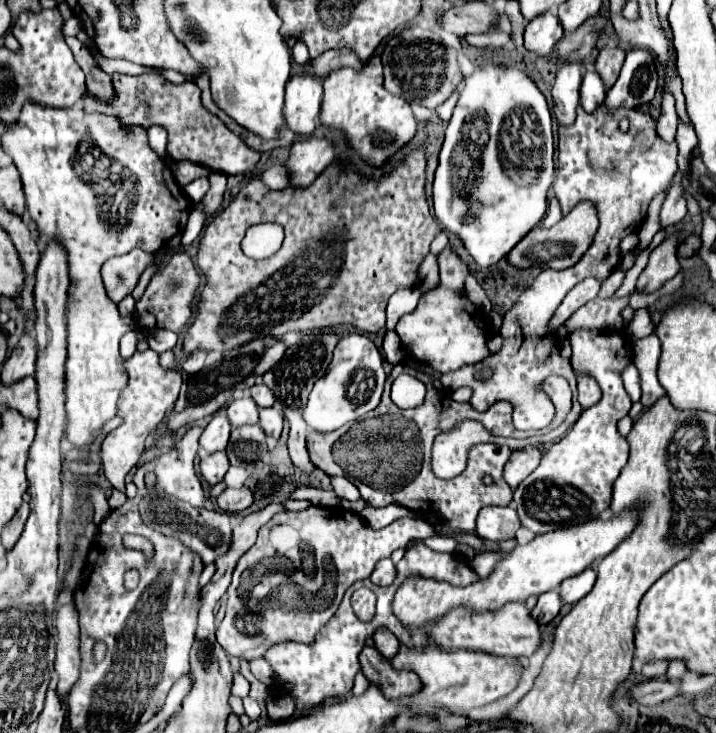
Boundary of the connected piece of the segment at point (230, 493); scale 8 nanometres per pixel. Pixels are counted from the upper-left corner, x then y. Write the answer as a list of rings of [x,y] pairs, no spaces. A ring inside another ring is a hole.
[[[243,486],[243,488],[227,488],[217,496],[217,506],[223,512],[231,512],[231,514],[243,512],[251,504],[253,504],[253,494],[251,494],[251,490],[247,486]]]

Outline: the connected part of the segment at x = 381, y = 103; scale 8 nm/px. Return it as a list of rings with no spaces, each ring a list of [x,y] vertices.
[[[373,56],[363,70],[339,68],[331,72],[325,82],[325,96],[321,104],[321,122],[325,126],[341,128],[351,146],[373,166],[381,166],[397,150],[401,150],[415,136],[415,116],[411,106],[401,98],[385,90],[383,66],[379,56]]]

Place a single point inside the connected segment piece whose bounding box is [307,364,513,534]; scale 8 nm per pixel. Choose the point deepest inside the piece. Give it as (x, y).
(405, 477)

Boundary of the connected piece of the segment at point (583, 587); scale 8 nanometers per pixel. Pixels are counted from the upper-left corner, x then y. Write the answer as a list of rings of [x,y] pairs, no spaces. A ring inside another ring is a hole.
[[[587,568],[587,570],[583,570],[581,574],[563,580],[561,592],[559,592],[561,600],[567,602],[567,604],[579,602],[583,596],[587,596],[587,594],[591,592],[591,588],[593,588],[593,584],[595,584],[595,578],[597,578],[595,570],[593,570],[593,568]]]

